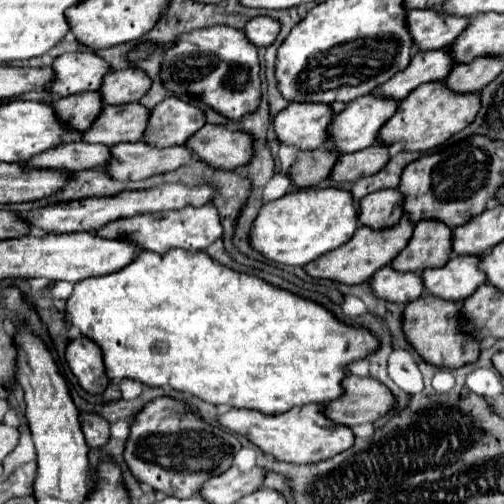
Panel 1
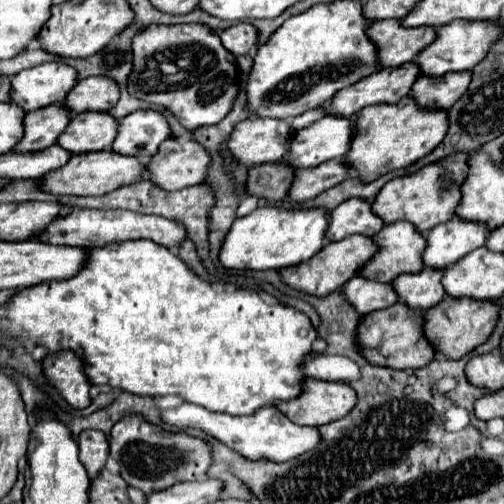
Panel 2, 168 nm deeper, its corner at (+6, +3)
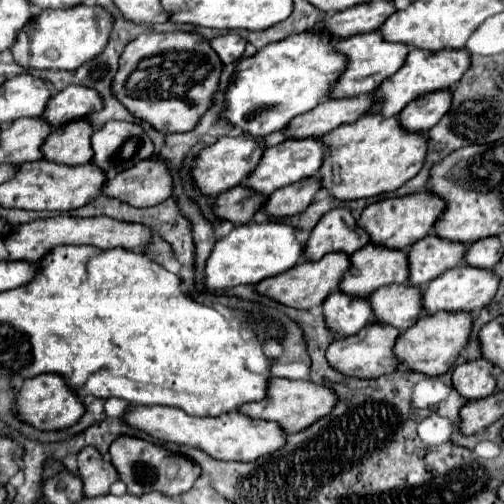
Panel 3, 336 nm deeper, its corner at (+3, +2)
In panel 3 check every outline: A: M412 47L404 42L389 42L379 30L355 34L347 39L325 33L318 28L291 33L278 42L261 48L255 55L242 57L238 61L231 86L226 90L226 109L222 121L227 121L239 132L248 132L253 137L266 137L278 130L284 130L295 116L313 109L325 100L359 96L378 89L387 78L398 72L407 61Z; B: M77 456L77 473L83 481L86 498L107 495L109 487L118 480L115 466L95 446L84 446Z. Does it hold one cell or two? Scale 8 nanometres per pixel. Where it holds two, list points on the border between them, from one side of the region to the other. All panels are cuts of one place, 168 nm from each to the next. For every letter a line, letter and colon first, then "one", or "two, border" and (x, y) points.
A: two, border (339, 39), (336, 46), (346, 56), (347, 62), (332, 89), (331, 98)
B: one

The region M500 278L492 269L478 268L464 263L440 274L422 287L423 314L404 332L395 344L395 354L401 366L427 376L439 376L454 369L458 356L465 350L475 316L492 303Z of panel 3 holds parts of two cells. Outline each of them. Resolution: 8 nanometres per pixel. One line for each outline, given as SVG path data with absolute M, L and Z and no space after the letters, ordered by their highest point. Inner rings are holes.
M466 263L455 266L421 288L422 311L427 314L435 314L439 311L464 311L477 316L482 308L492 303L499 283L499 275L492 269L469 266Z
M464 311L423 313L413 326L400 332L399 338L397 338L394 351L401 366L410 369L410 371L425 374L426 377L442 377L442 375L452 371L454 365L457 364L458 356L467 346L474 319L474 314Z

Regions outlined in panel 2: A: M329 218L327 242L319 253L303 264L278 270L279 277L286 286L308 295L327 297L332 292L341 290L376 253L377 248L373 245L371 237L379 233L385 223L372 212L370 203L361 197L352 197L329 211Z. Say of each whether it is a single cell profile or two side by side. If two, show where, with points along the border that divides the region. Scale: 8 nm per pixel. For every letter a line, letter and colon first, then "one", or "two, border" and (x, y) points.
A: two, border (370, 237), (355, 233), (327, 242)

